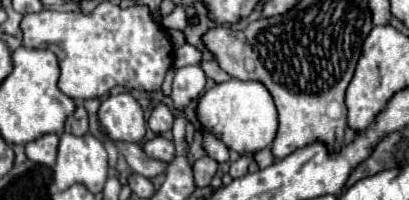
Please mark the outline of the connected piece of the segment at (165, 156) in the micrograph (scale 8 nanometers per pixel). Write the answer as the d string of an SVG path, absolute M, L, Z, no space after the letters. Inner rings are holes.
M157 135L155 139L143 143L143 149L145 153L151 157L151 159L159 159L159 161L171 161L175 157L175 143Z

